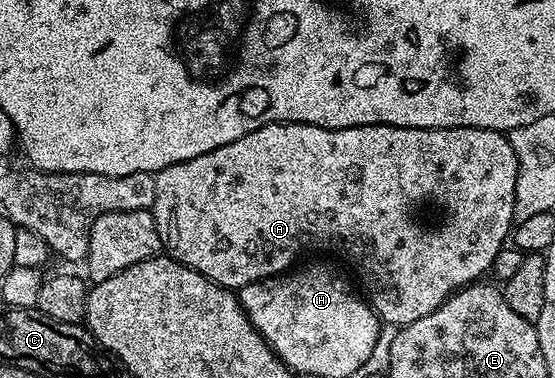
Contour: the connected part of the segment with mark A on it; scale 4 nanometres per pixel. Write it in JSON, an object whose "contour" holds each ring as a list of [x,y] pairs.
{"contour":[[[266,124],[249,134],[245,134],[241,138],[237,138],[237,142],[229,142],[217,150],[211,150],[209,154],[203,154],[197,158],[189,158],[185,162],[177,162],[173,166],[165,166],[160,172],[154,173],[155,206],[153,215],[157,222],[160,245],[164,249],[172,248],[172,250],[167,249],[170,250],[169,255],[172,260],[177,260],[180,264],[184,264],[185,267],[197,270],[214,284],[220,284],[223,288],[230,288],[232,290],[256,284],[259,280],[268,280],[271,276],[277,276],[288,271],[296,263],[294,260],[302,252],[315,252],[318,248],[340,248],[341,251],[348,252],[351,255],[352,262],[359,267],[359,272],[363,275],[363,284],[367,287],[368,294],[366,293],[366,295],[369,297],[371,307],[375,309],[376,316],[384,324],[393,323],[402,326],[417,322],[417,318],[421,318],[425,314],[437,310],[444,304],[452,292],[457,292],[460,288],[472,283],[471,256],[482,254],[483,248],[479,244],[493,239],[494,236],[503,236],[506,232],[508,235],[512,231],[513,213],[515,211],[515,179],[517,178],[518,169],[517,154],[513,154],[513,146],[510,139],[504,133],[495,132],[491,128],[402,128],[401,126],[389,126],[388,124],[370,124],[369,126],[353,126],[352,128],[322,128],[321,126],[313,126],[312,124]]]}

